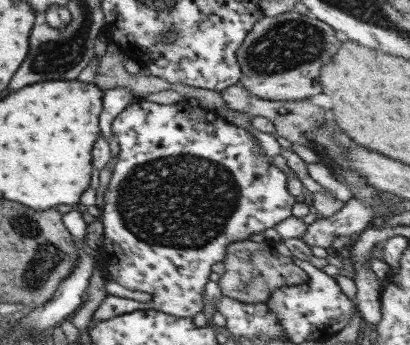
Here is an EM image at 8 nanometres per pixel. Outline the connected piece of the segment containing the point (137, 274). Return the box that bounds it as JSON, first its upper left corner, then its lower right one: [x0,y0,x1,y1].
[92,99,295,322]

